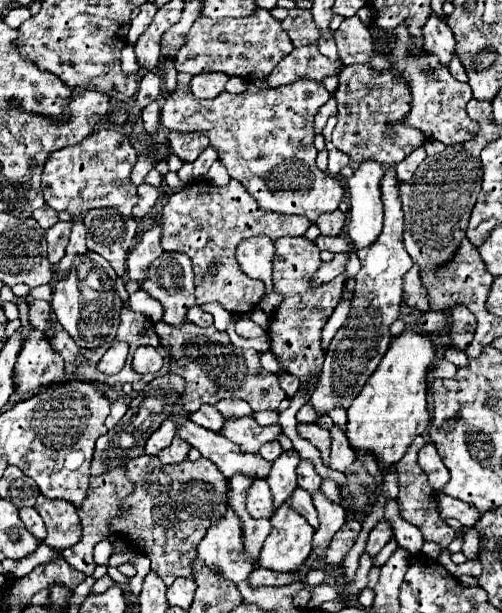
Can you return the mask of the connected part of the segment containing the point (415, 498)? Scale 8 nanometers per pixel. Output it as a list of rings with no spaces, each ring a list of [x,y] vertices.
[[[422,435],[414,437],[414,441],[410,443],[408,451],[404,453],[404,457],[396,463],[396,471],[398,471],[398,475],[400,475],[400,479],[398,479],[398,485],[400,485],[398,505],[400,505],[402,517],[404,517],[408,523],[416,525],[416,527],[422,531],[424,541],[434,541],[434,543],[438,543],[442,549],[446,549],[446,547],[452,543],[452,539],[454,539],[456,533],[454,533],[454,529],[452,529],[444,519],[440,519],[438,509],[436,509],[436,493],[428,487],[426,473],[424,473],[422,467],[418,465],[416,455],[418,455],[418,451],[420,451],[424,445],[426,445],[426,439],[424,439]]]

